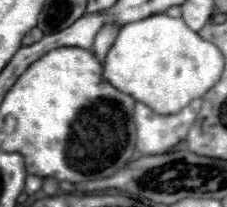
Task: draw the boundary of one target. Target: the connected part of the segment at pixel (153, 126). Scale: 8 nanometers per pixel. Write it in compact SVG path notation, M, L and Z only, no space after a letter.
M196 98L192 100L184 110L178 114L162 116L152 112L146 104L136 102L136 130L138 130L138 140L136 148L140 154L164 154L176 144L180 144L190 126L196 120L196 114L202 106L202 100Z

